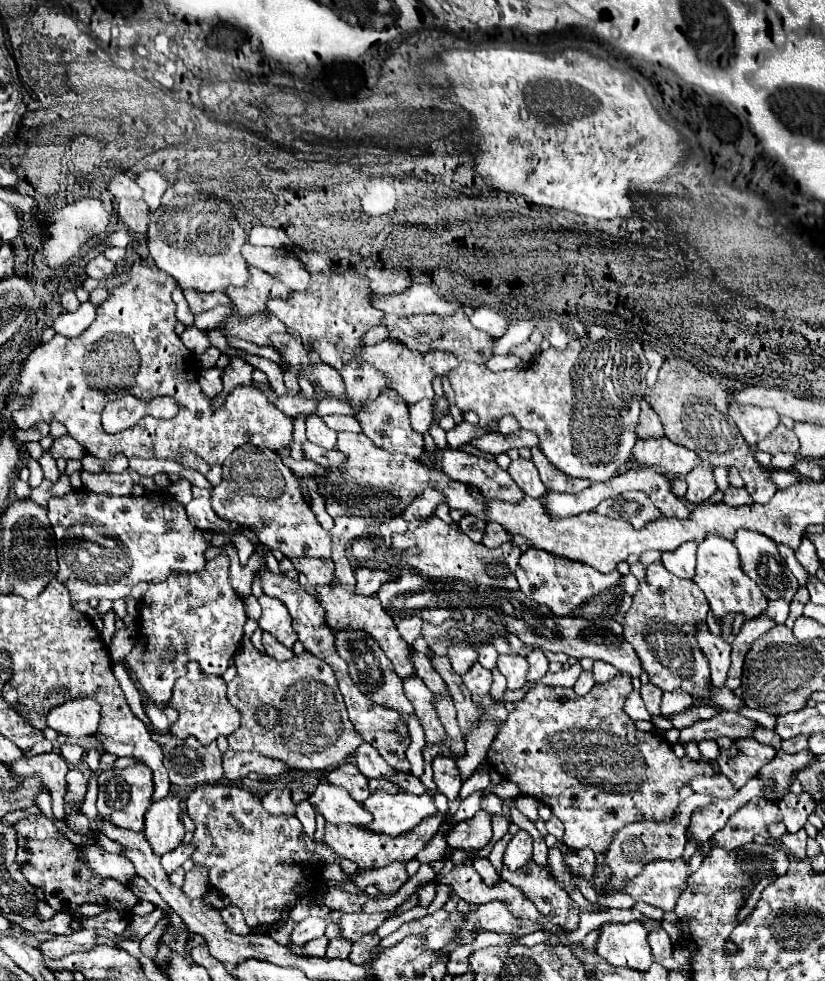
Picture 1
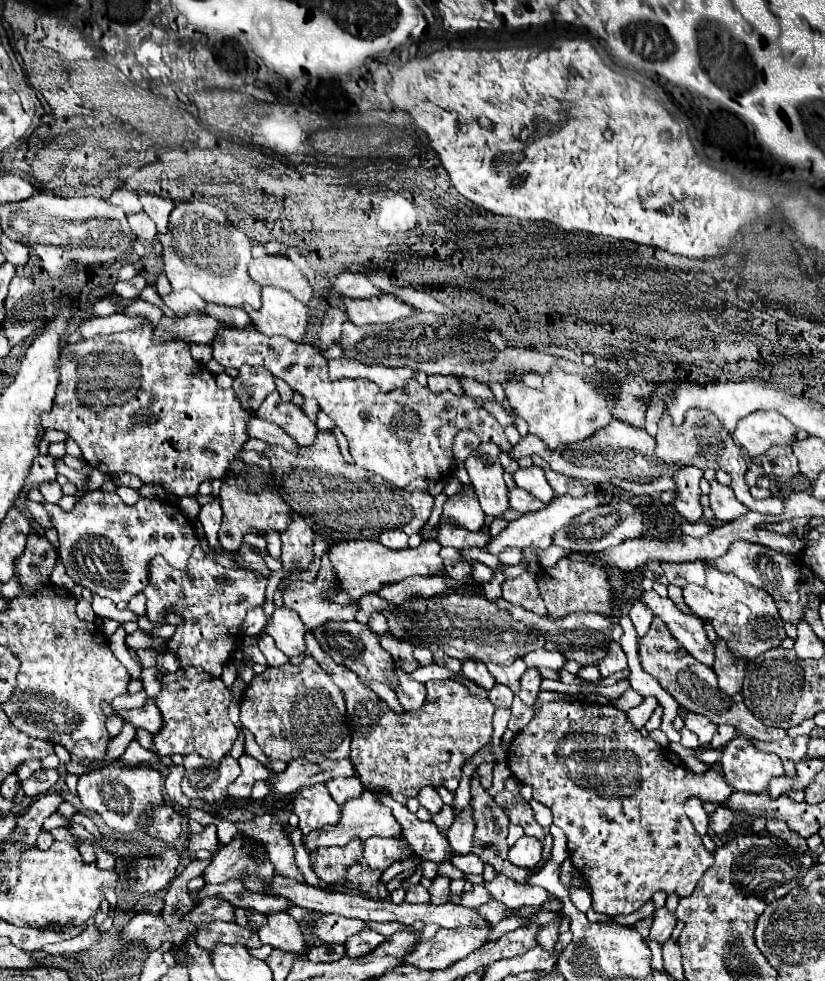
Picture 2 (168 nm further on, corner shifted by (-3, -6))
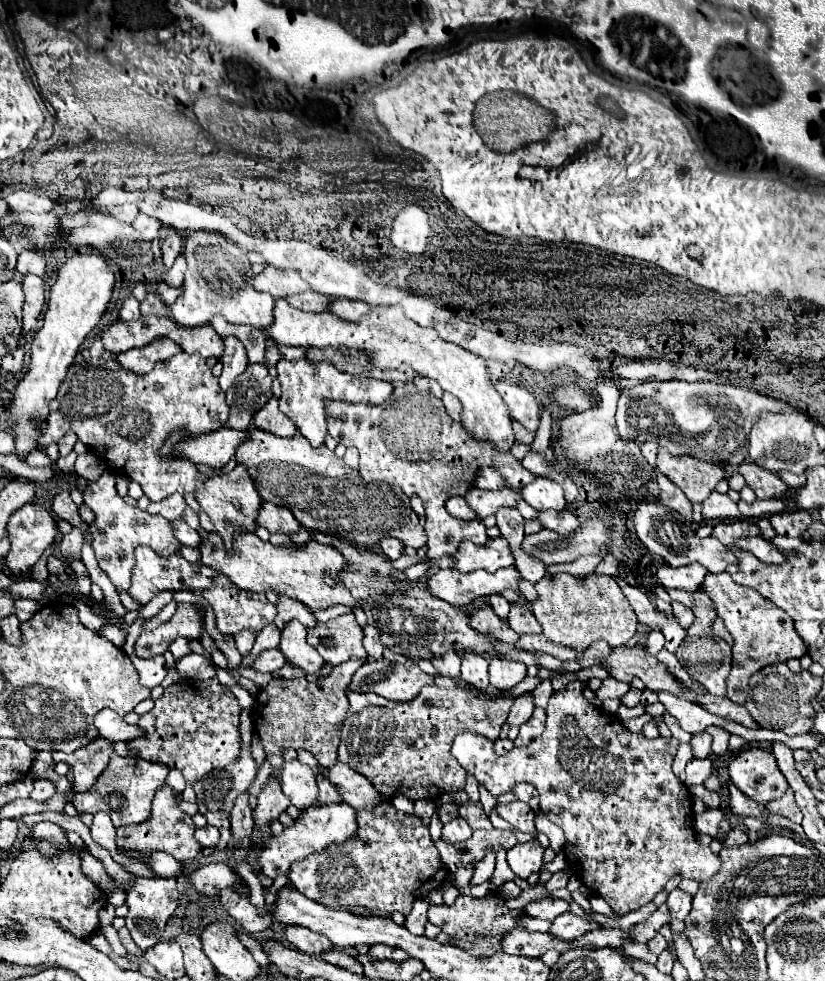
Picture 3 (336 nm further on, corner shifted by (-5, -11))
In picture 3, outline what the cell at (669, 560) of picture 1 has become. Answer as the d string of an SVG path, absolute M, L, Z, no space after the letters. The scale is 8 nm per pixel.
M664 564L658 570L658 580L664 588L694 592L700 588L706 574L708 574L708 570L700 564L690 564L690 566L682 566L682 568L672 568L672 566Z

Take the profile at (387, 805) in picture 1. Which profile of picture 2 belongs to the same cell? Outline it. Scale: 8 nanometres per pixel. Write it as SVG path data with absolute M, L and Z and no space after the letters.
M366 791L362 797L352 799L352 801L348 801L342 807L342 819L340 819L338 825L328 825L328 827L322 827L322 829L310 833L306 837L306 847L310 847L310 849L314 849L314 847L330 847L330 845L340 845L342 847L342 845L350 843L352 839L366 841L372 835L378 835L378 837L400 837L402 829L400 829L398 821L394 819L390 807L382 807L382 803L378 803L378 797L374 793Z

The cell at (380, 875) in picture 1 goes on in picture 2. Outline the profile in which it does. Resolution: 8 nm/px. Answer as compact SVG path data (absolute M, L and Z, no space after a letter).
M418 883L418 885L408 885L406 889L406 903L428 903L428 891Z

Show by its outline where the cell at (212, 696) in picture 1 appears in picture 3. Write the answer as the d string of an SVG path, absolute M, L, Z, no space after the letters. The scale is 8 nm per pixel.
M216 678L212 680L180 680L178 684L166 688L164 696L154 702L154 708L140 716L138 728L144 730L144 736L136 740L128 740L128 750L134 752L138 758L148 762L160 762L168 768L178 768L184 774L188 784L196 784L202 780L210 770L224 768L238 760L240 756L240 704L232 690L220 684Z

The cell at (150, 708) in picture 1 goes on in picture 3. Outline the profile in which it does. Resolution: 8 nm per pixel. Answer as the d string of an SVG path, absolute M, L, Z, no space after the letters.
M102 710L94 719L94 725L98 731L98 738L104 738L108 742L120 742L120 740L134 740L142 734L138 726L126 724L116 712Z

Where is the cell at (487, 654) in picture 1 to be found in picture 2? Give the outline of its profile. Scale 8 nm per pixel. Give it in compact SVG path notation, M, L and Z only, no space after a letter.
M496 684L489 692L489 699L495 707L511 708L514 693L503 684Z

